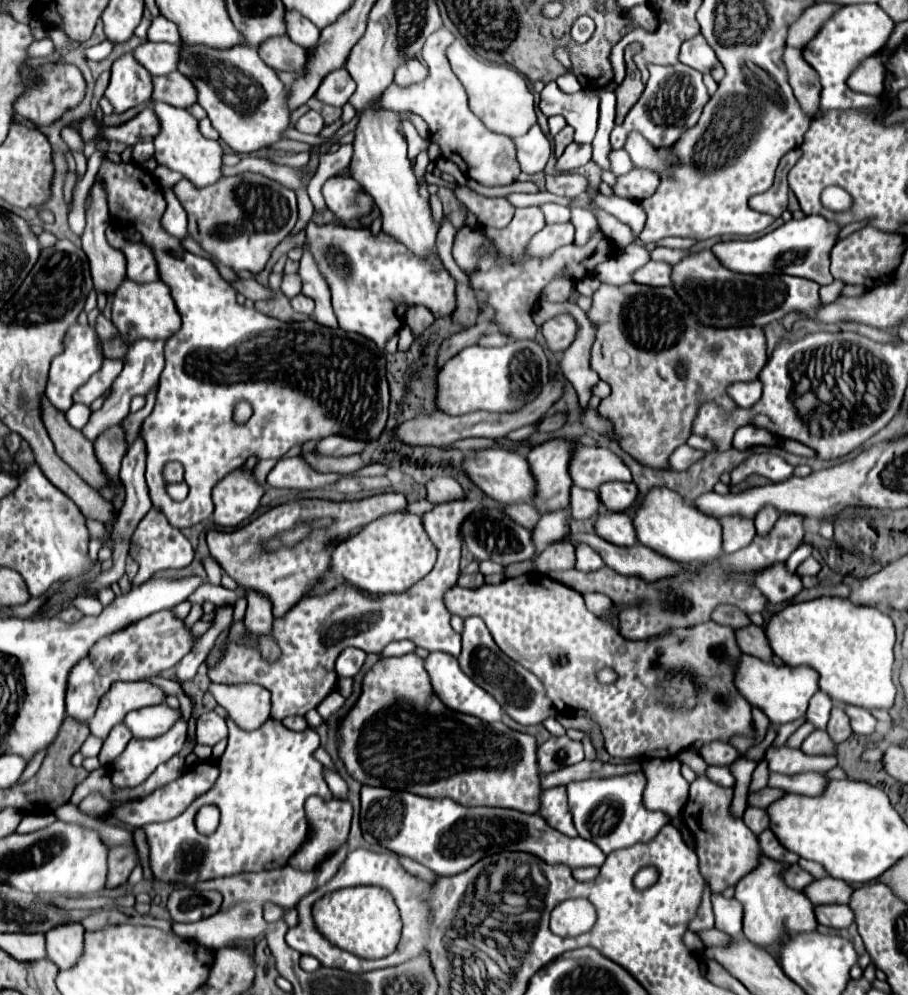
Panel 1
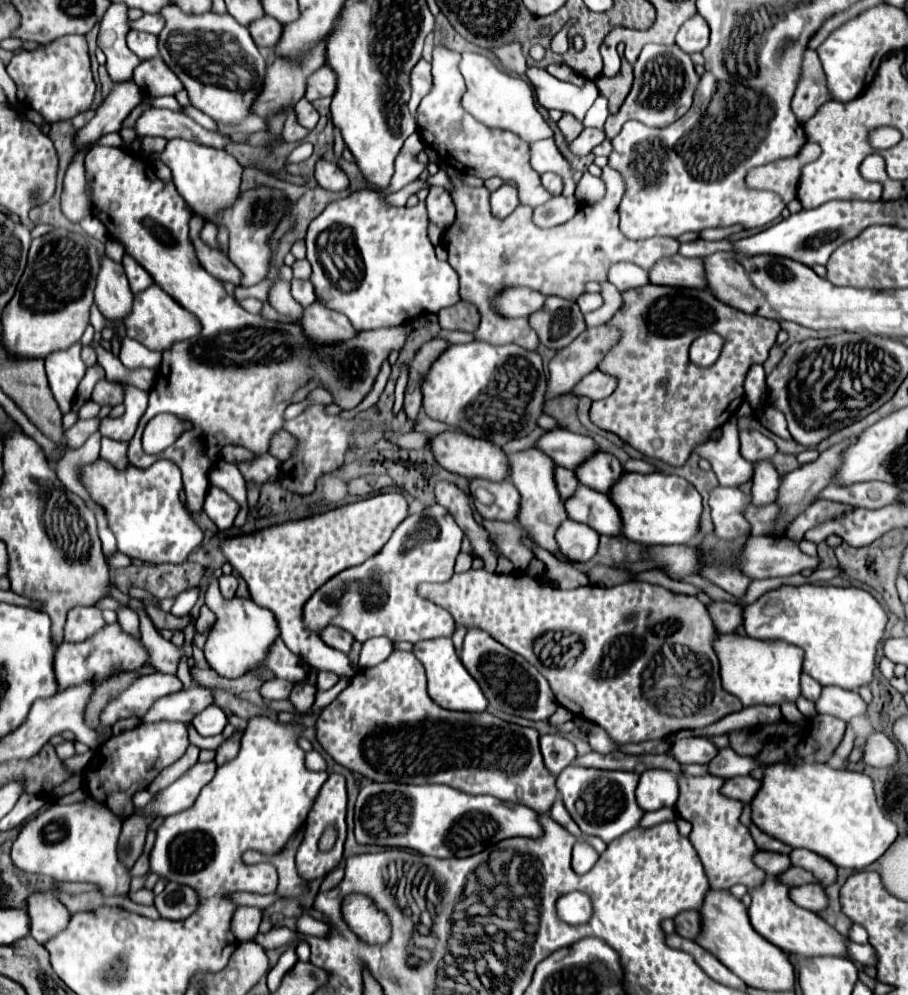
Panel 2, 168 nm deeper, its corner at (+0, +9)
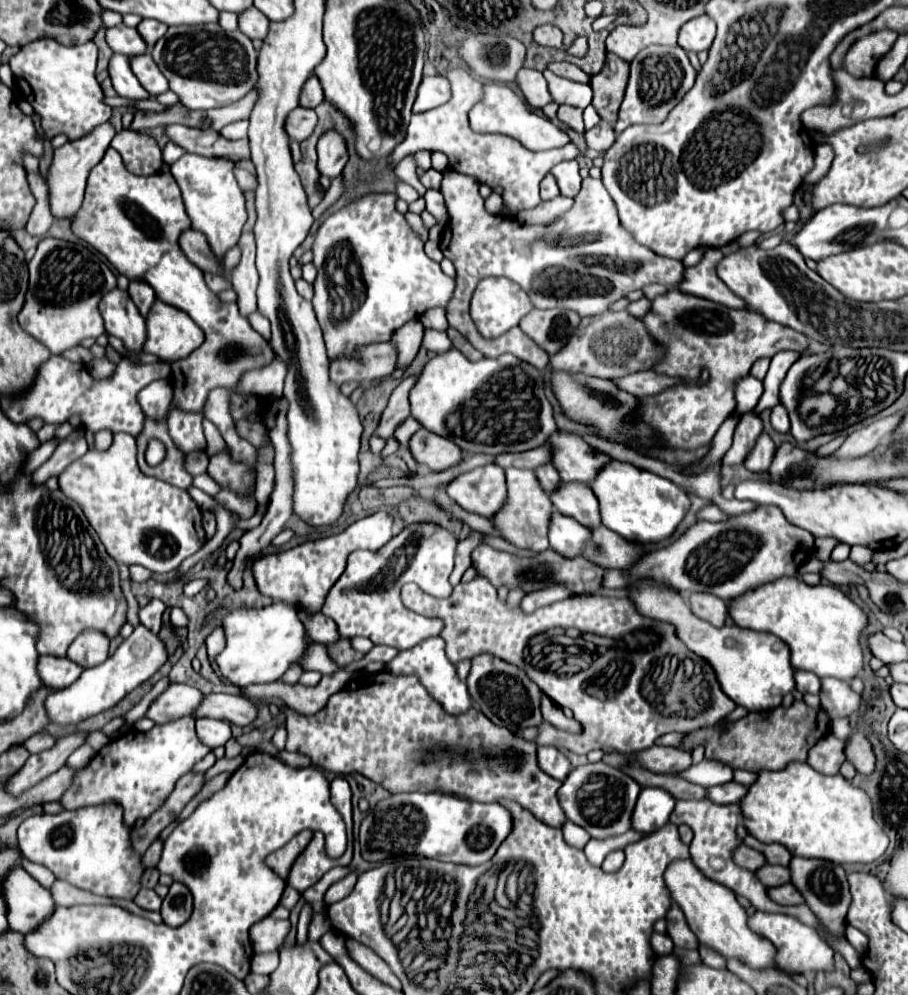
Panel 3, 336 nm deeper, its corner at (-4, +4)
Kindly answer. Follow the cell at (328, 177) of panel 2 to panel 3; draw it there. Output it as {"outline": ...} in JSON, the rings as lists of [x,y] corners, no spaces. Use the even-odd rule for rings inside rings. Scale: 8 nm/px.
{"outline":[[[325,131],[317,141],[317,155],[319,171],[323,175],[329,175],[331,179],[337,177],[349,159],[345,137],[337,131]]]}

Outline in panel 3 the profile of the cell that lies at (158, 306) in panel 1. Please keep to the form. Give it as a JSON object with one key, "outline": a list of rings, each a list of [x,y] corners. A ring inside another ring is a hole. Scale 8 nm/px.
{"outline":[[[163,301],[151,307],[147,315],[145,353],[153,353],[163,361],[177,361],[193,353],[203,339],[203,331],[181,309]]]}

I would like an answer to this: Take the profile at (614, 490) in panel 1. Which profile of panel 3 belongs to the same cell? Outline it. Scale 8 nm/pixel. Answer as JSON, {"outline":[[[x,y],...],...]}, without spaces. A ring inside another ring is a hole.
{"outline":[[[555,431],[547,439],[551,447],[555,447],[555,455],[551,455],[551,465],[559,471],[563,481],[583,481],[591,483],[593,477],[601,471],[601,467],[611,459],[605,453],[595,451],[589,443],[583,443],[579,435],[567,431]]]}

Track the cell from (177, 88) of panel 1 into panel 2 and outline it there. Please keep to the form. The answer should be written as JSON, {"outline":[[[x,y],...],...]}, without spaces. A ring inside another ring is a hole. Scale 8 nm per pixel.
{"outline":[[[159,56],[141,62],[135,68],[133,80],[151,98],[173,96],[179,90],[183,90],[183,82],[179,82],[179,78],[175,78],[175,72]]]}

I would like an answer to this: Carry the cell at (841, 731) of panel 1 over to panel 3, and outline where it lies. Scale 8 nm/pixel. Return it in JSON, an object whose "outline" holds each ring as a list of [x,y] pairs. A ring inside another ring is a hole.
{"outline":[[[829,733],[823,739],[819,739],[819,743],[815,747],[811,747],[807,763],[823,775],[837,775],[839,767],[845,761],[843,745],[845,745],[843,741],[839,741],[837,737],[833,737]]]}

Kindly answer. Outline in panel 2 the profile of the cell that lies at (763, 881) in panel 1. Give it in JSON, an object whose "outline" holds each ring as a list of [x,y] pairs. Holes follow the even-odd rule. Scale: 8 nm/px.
{"outline":[[[767,876],[765,882],[751,888],[751,906],[749,906],[749,920],[751,926],[765,938],[771,940],[775,946],[783,948],[785,952],[793,952],[799,956],[823,956],[823,954],[835,954],[849,958],[849,936],[839,934],[831,924],[827,924],[819,914],[805,910],[801,906],[795,906],[789,896],[791,888],[777,878]]]}

